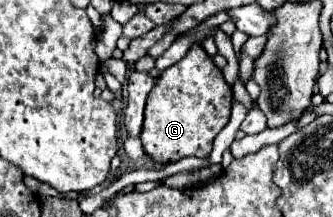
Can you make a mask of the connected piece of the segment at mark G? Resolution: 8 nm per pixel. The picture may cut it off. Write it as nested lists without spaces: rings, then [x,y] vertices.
[[[199,43],[191,45],[189,53],[181,61],[159,75],[155,87],[147,95],[141,133],[145,153],[161,163],[179,161],[183,157],[209,157],[215,135],[229,121],[231,101],[231,87],[221,69],[213,63],[213,57],[209,57]]]

